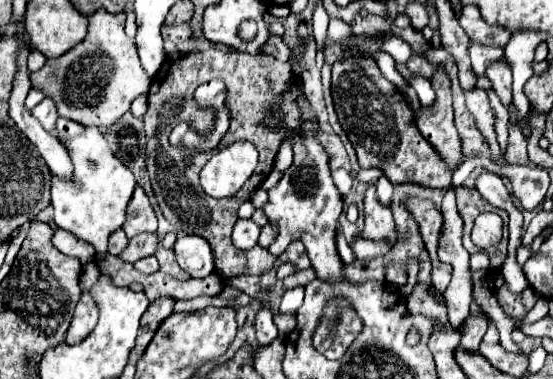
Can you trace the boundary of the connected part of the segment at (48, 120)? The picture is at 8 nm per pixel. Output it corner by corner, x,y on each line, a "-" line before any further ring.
44,98
44,100
32,110
32,114
40,120
40,124
42,124
44,130
52,132
52,130
56,128
58,114
56,114
56,106
54,106
54,102
52,102
50,98

